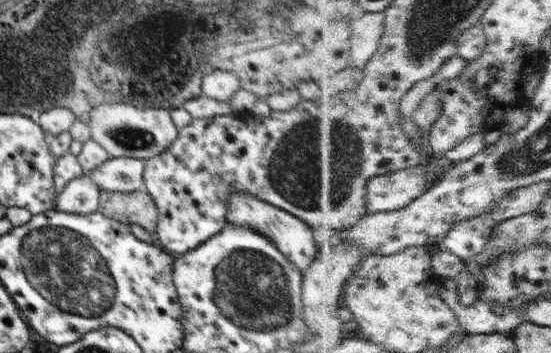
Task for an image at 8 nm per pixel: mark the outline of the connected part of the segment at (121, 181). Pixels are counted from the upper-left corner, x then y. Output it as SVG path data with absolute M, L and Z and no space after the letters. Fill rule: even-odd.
M133 157L108 158L102 165L86 172L102 190L133 192L144 190L146 160Z

